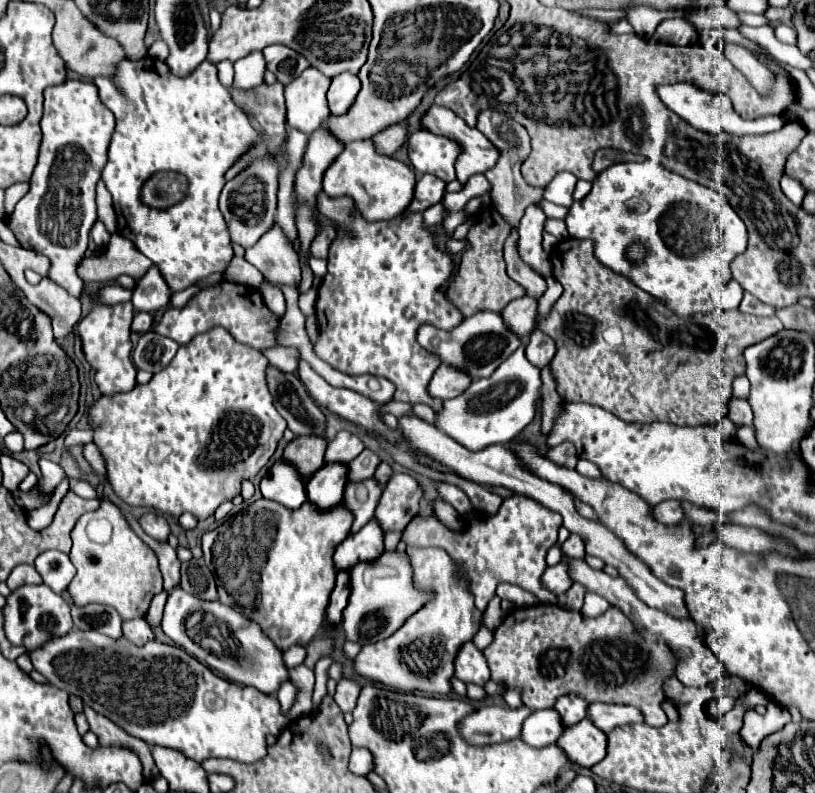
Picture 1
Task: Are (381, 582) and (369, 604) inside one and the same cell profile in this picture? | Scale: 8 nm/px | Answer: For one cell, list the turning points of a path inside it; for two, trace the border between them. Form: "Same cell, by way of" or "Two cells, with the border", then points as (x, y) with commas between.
Same cell, by way of (380, 593)

